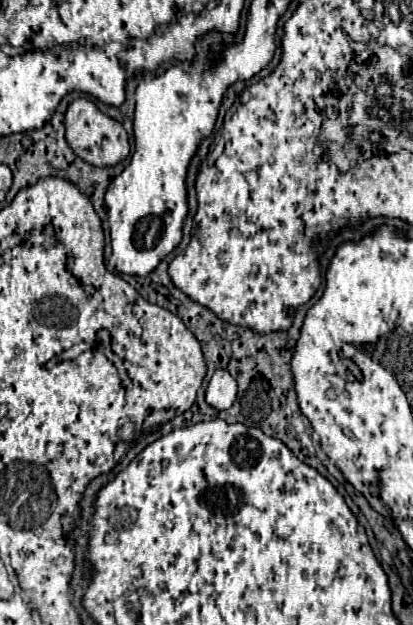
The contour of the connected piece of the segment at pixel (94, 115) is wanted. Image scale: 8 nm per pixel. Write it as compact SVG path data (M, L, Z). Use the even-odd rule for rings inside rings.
M79 97L69 103L65 113L65 139L69 147L87 163L103 163L105 166L114 166L129 155L129 139L121 123L111 119L109 115L101 113L95 103L85 97Z

